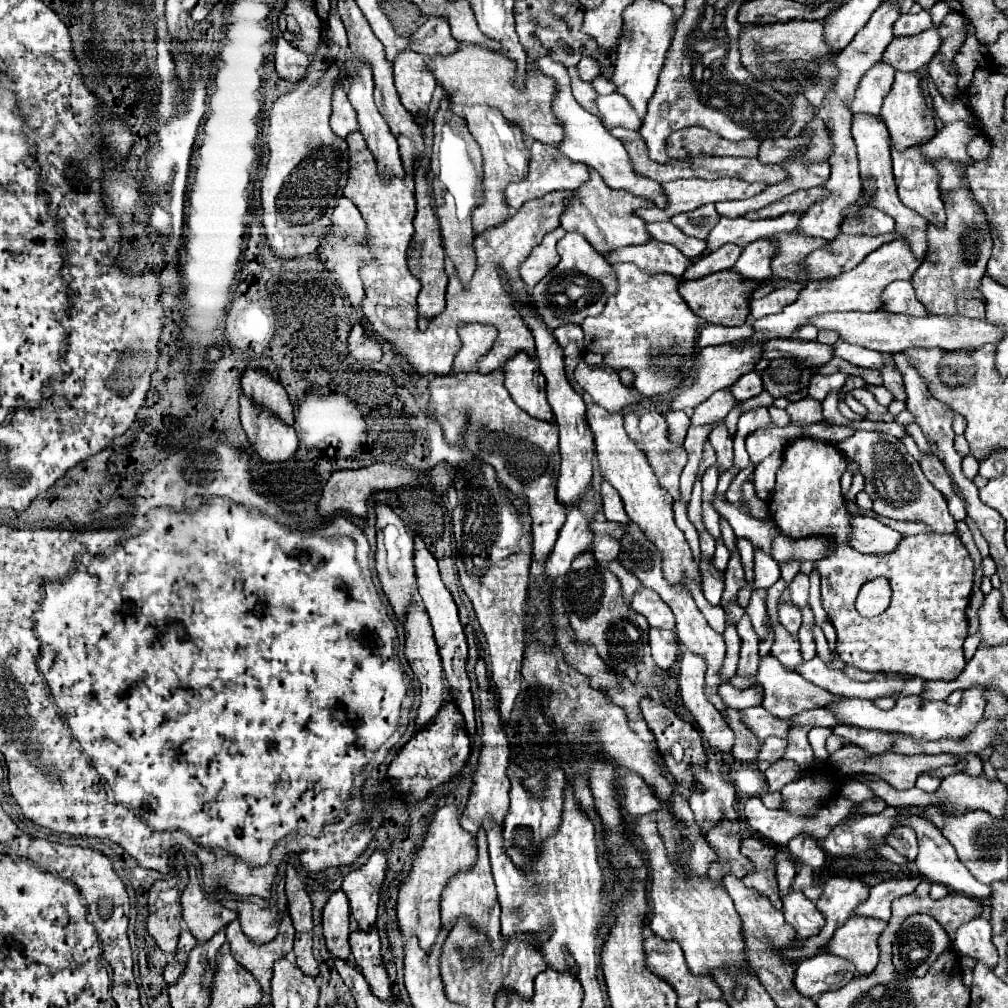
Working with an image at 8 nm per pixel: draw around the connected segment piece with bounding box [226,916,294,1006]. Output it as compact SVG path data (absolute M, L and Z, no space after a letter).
M284 916L280 924L278 936L268 944L254 944L242 934L240 922L234 920L226 928L226 940L232 946L232 954L236 962L240 962L262 986L262 1000L260 1004L270 1004L270 980L272 980L272 966L276 958L284 958L294 944L294 926L290 916Z

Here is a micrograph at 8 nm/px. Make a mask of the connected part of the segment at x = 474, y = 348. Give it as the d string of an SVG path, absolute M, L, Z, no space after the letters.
M464 324L460 326L460 350L456 352L452 372L476 372L476 362L492 348L496 340L496 326Z

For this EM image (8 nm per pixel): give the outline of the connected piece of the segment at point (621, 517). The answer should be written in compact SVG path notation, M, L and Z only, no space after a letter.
M602 482L602 510L604 510L604 516L612 522L620 522L620 524L628 524L630 518L626 516L626 510L620 502L620 494L616 494L616 490L608 484L608 482Z

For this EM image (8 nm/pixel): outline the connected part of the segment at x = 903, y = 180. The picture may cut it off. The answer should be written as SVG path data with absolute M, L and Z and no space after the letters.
M908 148L904 152L892 150L892 162L894 162L894 176L896 176L896 186L898 186L898 196L904 202L904 206L916 210L920 216L928 218L930 224L934 226L944 226L944 202L940 198L940 178L936 178L934 166L922 160L920 148Z

